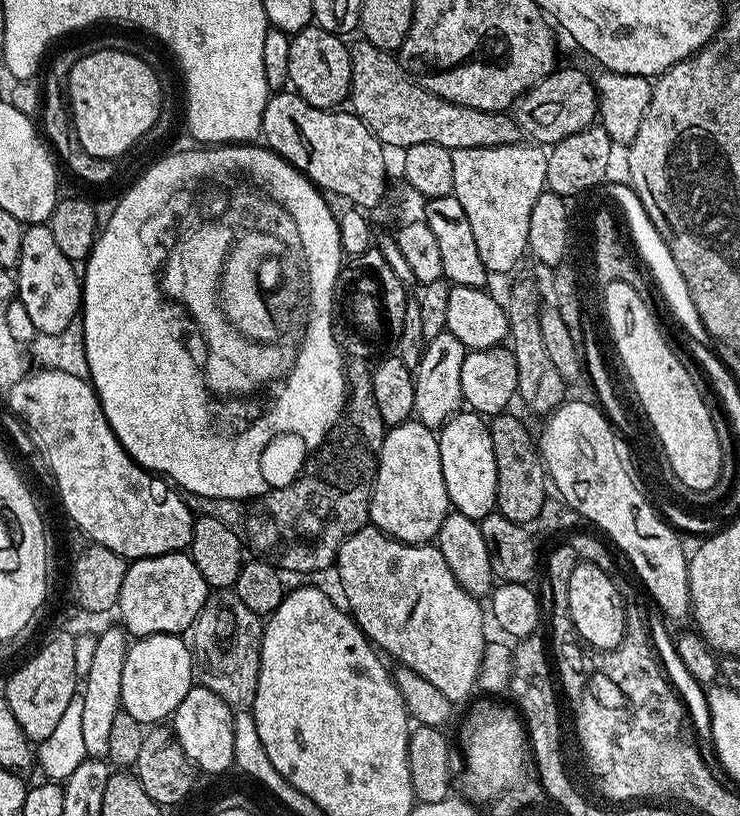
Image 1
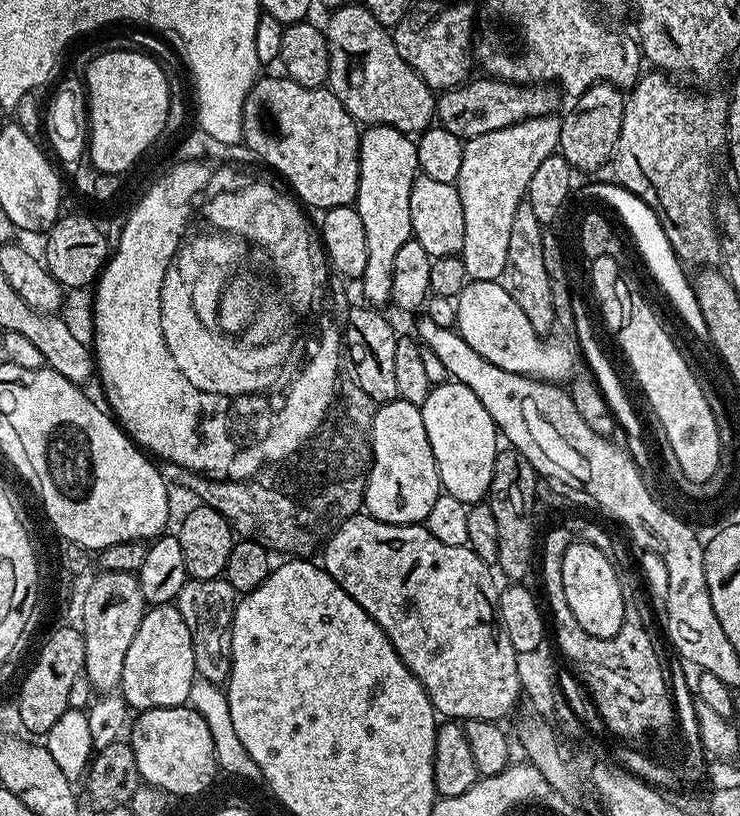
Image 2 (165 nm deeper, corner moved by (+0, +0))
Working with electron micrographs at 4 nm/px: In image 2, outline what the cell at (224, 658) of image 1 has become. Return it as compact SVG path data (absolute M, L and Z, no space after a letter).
M223 578L214 580L185 580L182 590L174 601L182 618L186 618L186 626L190 626L190 638L194 642L194 662L196 663L196 675L201 680L209 680L211 684L223 685L228 679L230 667L230 640L229 632L232 626L232 615L238 603L238 593L230 582Z

